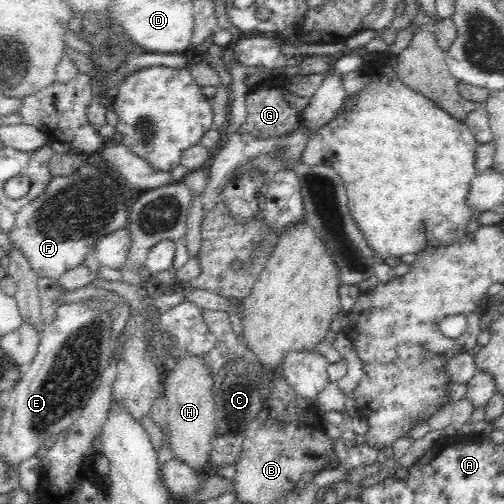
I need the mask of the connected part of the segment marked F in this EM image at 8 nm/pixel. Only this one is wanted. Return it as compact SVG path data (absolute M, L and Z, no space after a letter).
M85 156L81 168L73 174L50 176L47 188L16 214L14 227L9 231L9 239L28 258L38 277L62 278L68 270L84 263L86 256L94 250L97 240L127 227L130 215L128 216L126 210L126 198L122 196L122 186L107 169L95 156Z

